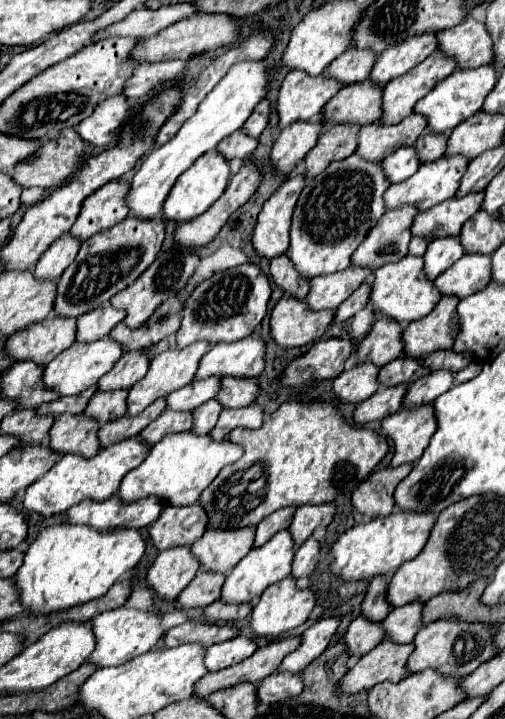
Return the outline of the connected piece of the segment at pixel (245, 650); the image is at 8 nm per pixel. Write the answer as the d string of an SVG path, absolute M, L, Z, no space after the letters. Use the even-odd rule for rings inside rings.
M237 636L227 642L219 642L219 644L209 646L207 654L205 654L205 666L211 672L223 670L223 668L229 668L229 666L249 658L255 650L257 650L255 640L245 638L245 636Z

